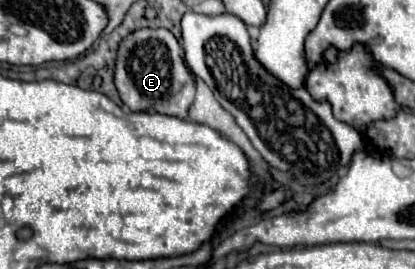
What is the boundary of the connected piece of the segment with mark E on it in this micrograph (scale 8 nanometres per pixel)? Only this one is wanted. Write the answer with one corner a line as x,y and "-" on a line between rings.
164,28
134,30
122,38
116,56
114,84
122,102
134,112
158,112
186,118
194,102
194,76
186,66
184,50
178,38

